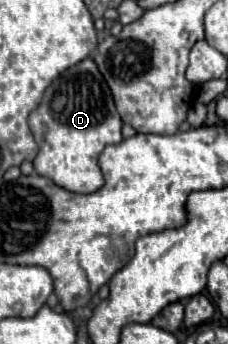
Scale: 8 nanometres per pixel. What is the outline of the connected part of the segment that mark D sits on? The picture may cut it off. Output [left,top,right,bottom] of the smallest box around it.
[29,57,123,193]

